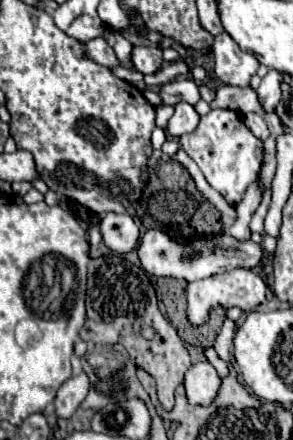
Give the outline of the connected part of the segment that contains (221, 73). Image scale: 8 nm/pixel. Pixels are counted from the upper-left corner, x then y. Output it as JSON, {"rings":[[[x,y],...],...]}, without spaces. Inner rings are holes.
{"rings":[[[226,32],[216,36],[212,52],[216,58],[216,70],[214,70],[216,78],[224,84],[248,86],[256,70],[258,70],[257,75],[261,78],[268,73],[266,66],[258,64],[258,60],[252,54],[242,52],[238,44]]]}

